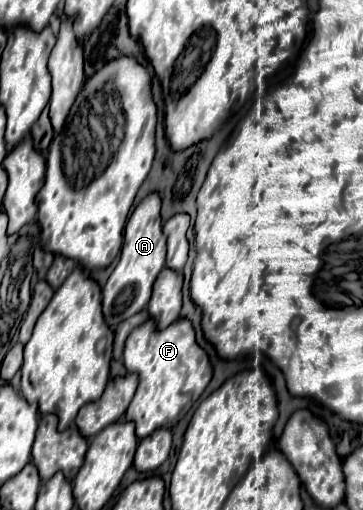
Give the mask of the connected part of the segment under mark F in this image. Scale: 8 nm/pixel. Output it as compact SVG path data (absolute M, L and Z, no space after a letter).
M179 317L165 329L159 329L155 319L147 319L135 327L125 341L123 363L127 371L139 375L137 391L125 411L125 419L135 423L139 439L159 427L173 427L185 403L191 399L197 401L211 381L209 357L197 343L193 323L187 317Z

